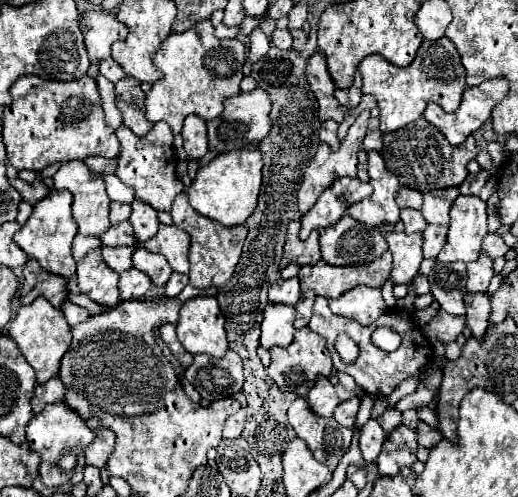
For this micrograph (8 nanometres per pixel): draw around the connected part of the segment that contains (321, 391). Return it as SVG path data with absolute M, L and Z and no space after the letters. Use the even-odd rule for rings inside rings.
M323 376L315 382L307 400L309 400L313 412L319 412L319 416L333 416L337 404L341 402L335 386L329 382L329 378L323 378Z

